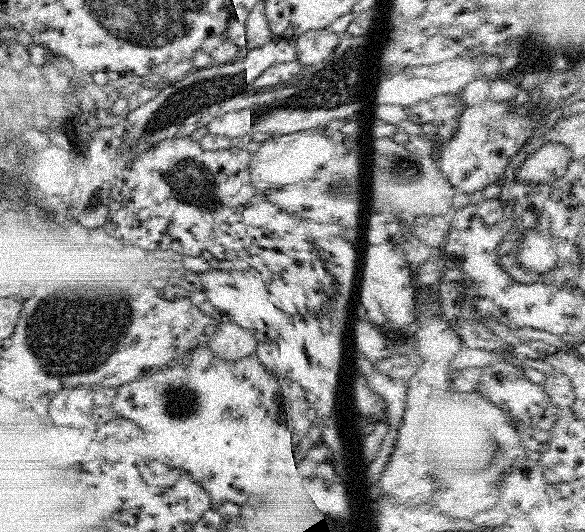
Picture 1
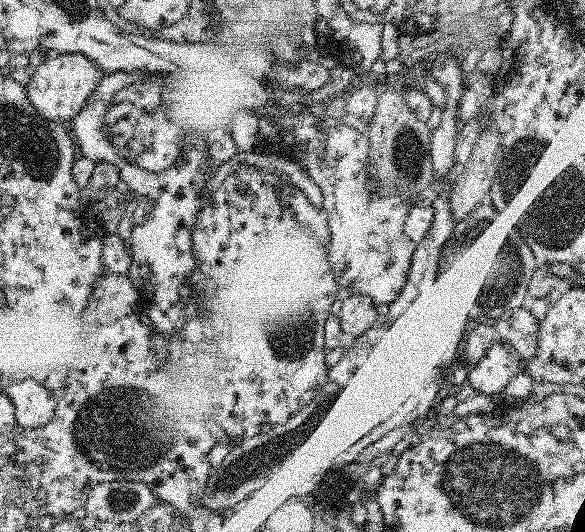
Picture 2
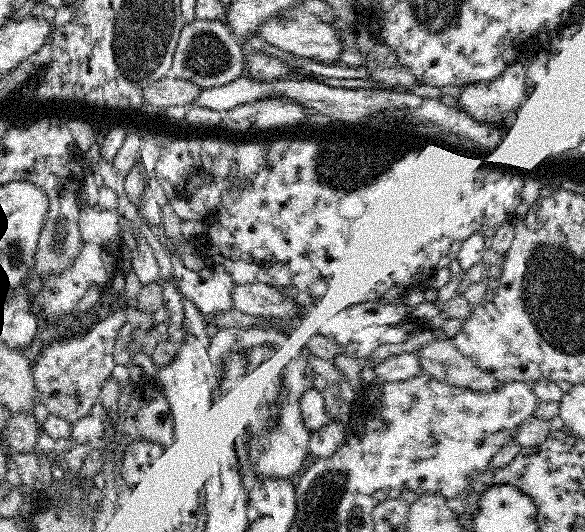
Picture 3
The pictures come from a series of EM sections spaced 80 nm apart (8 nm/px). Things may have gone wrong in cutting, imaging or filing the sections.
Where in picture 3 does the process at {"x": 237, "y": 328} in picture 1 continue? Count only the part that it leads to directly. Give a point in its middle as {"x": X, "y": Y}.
{"x": 440, "y": 360}

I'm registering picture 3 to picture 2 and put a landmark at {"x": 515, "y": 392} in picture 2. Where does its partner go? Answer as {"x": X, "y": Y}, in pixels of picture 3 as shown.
{"x": 330, "y": 9}

